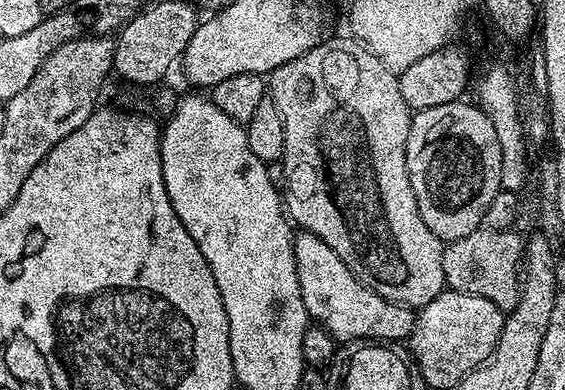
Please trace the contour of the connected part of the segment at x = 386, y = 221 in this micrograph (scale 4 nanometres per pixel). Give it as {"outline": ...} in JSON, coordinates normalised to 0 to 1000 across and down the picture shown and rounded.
{"outline":[[[627,97],[614,103],[573,100],[572,110],[554,118],[533,149],[519,149],[519,159],[504,159],[504,169],[490,169],[476,195],[476,254],[497,282],[497,313],[504,333],[504,385],[501,387],[499,426],[504,436],[504,467],[499,490],[504,495],[504,541],[517,567],[535,592],[547,600],[561,600],[611,682],[635,715],[667,754],[674,754],[683,769],[694,769],[699,779],[719,779],[729,795],[752,787],[773,754],[788,746],[788,692],[784,690],[786,618],[777,613],[759,579],[745,559],[745,538],[738,538],[738,508],[731,497],[731,477],[724,467],[724,436],[720,433],[720,367],[724,364],[724,323],[731,295],[722,277],[717,251],[710,251],[706,228],[706,197],[692,185],[662,144],[644,113],[637,113]]]}

